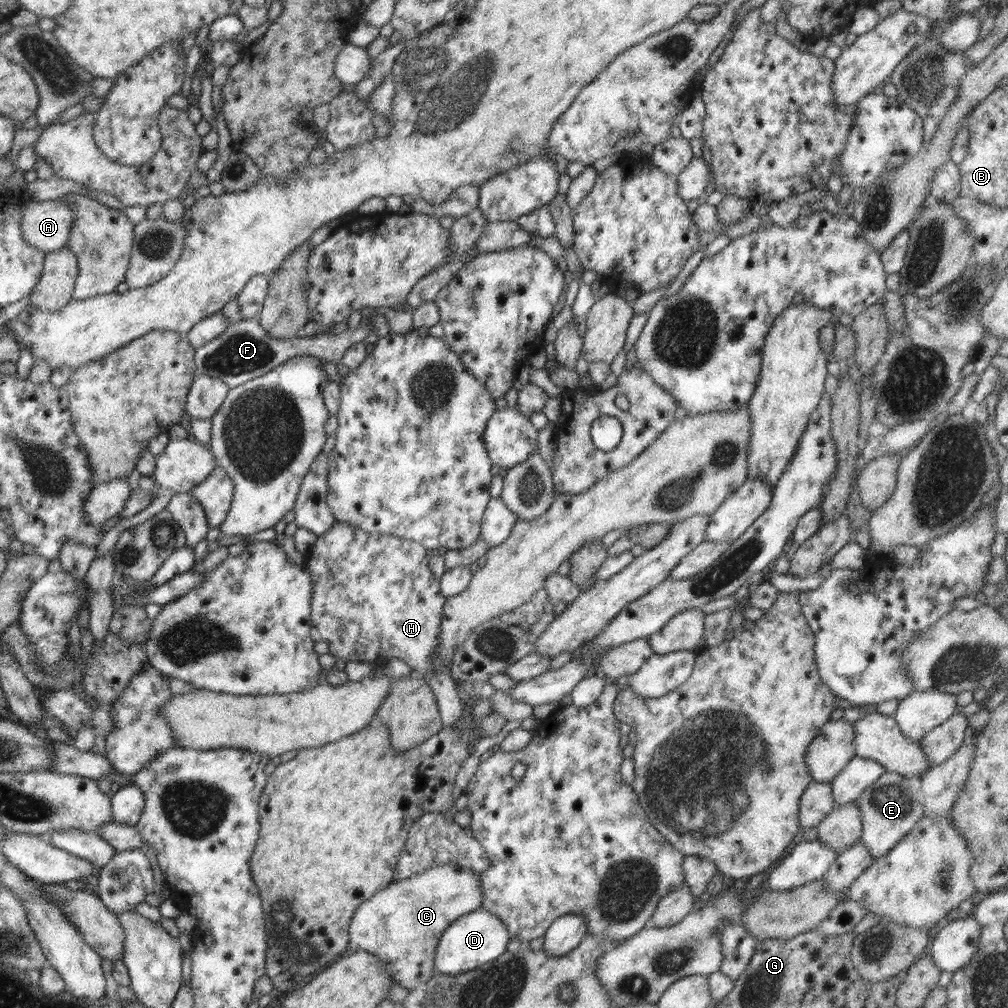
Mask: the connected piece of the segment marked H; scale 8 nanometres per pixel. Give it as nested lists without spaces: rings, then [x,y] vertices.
[[[336,522],[334,526],[328,529],[323,535],[317,536],[316,542],[312,545],[312,548],[306,554],[305,563],[307,569],[311,572],[313,580],[313,591],[311,596],[311,626],[310,636],[314,641],[328,642],[330,648],[330,655],[336,659],[336,661],[343,660],[344,662],[375,664],[385,663],[392,658],[398,658],[403,660],[410,666],[411,670],[421,674],[426,679],[428,686],[432,689],[435,694],[436,702],[439,706],[439,713],[443,722],[444,727],[458,727],[463,720],[464,710],[464,697],[463,694],[456,690],[455,680],[452,678],[451,669],[435,669],[433,665],[434,659],[436,659],[436,651],[440,646],[440,631],[441,631],[441,620],[443,619],[443,606],[446,602],[446,598],[440,592],[439,578],[430,570],[429,557],[426,554],[427,550],[421,546],[420,543],[400,538],[396,535],[387,534],[372,534],[366,532],[364,529],[352,526],[352,524],[344,524],[342,522]]]

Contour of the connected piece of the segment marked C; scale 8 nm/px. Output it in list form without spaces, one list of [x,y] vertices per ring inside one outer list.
[[[432,866],[416,876],[391,882],[358,905],[350,922],[346,952],[372,953],[398,985],[413,991],[437,971],[435,952],[443,932],[460,916],[482,908],[478,876],[460,866]]]

